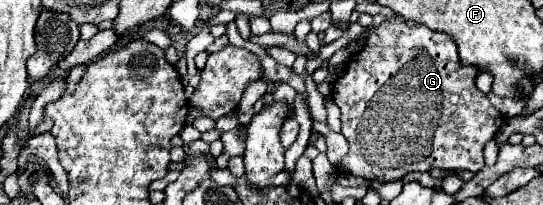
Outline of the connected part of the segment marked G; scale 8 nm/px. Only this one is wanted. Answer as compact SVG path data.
M402 18L386 20L370 28L364 48L352 56L346 70L332 86L332 100L342 112L340 134L348 140L350 150L340 160L338 168L356 178L378 182L400 180L410 172L428 172L432 168L444 170L470 170L484 168L482 148L496 136L504 116L490 104L474 80L480 68L462 66L454 40L444 32L432 32L420 24L408 26Z

